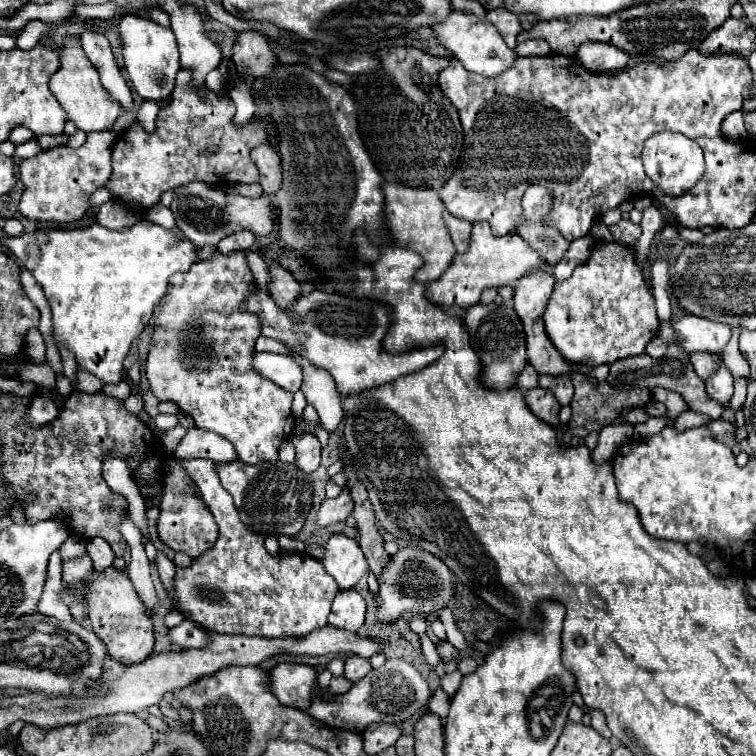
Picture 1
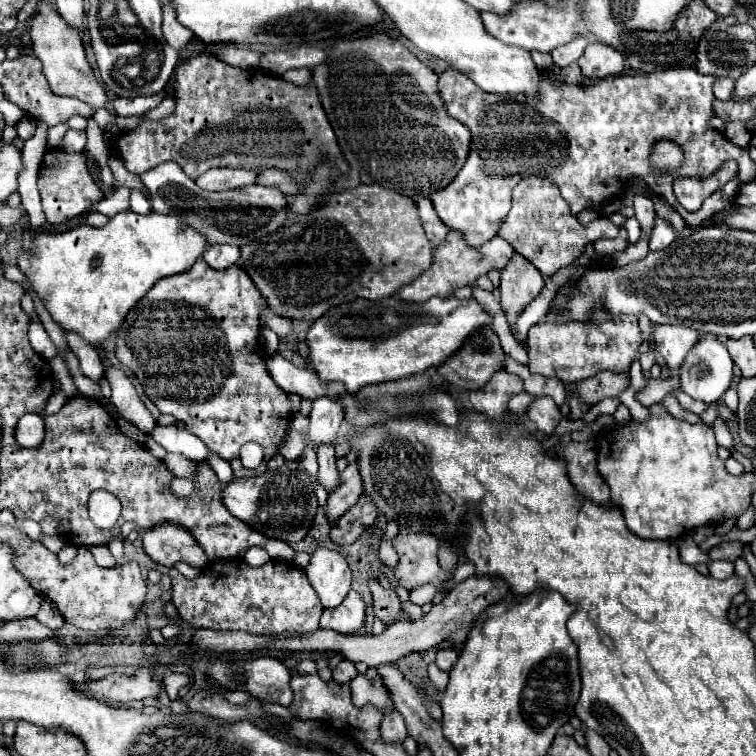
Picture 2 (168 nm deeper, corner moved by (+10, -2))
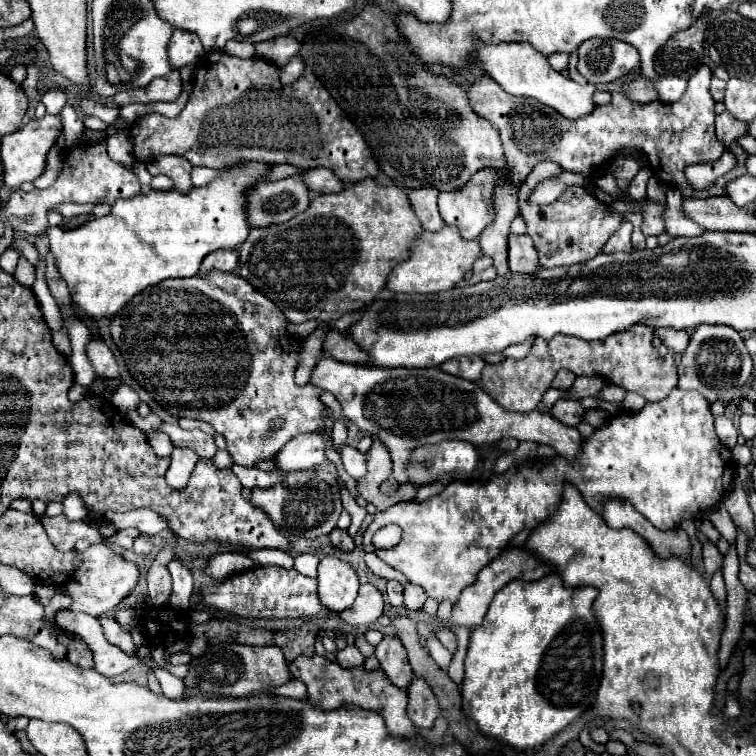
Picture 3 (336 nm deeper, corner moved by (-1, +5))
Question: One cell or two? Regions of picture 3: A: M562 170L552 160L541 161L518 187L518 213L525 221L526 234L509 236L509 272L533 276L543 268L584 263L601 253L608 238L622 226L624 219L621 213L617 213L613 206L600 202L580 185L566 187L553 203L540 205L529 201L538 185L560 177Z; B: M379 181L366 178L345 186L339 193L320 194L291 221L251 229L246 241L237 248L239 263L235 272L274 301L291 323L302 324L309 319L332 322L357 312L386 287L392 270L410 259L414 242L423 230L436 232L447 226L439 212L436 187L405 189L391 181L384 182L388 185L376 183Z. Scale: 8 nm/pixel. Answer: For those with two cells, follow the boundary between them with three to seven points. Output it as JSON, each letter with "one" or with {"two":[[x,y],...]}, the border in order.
{"A":{"two":[[526,234],[533,243],[539,264],[543,267]]},"B":{"two":[[406,189],[409,203],[423,229]]}}

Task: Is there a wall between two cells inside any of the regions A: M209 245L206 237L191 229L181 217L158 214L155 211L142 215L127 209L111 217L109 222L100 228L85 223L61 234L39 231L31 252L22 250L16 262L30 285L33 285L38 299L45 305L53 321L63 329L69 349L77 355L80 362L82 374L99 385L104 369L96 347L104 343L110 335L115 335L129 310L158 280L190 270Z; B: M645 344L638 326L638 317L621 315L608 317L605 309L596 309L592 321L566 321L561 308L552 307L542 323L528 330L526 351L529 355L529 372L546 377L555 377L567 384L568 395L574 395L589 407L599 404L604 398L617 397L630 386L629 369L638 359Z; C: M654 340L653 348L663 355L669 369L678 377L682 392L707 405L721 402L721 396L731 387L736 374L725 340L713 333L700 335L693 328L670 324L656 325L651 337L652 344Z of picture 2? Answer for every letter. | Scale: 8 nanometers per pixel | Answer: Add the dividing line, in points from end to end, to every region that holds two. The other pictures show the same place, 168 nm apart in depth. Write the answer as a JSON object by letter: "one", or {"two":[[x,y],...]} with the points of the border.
{"A":{"two":[[64,331],[75,331],[95,347]]},"B":{"two":[[627,374],[604,370],[568,385]]},"C":{"two":[[700,335],[696,343],[684,356],[675,372]]}}

